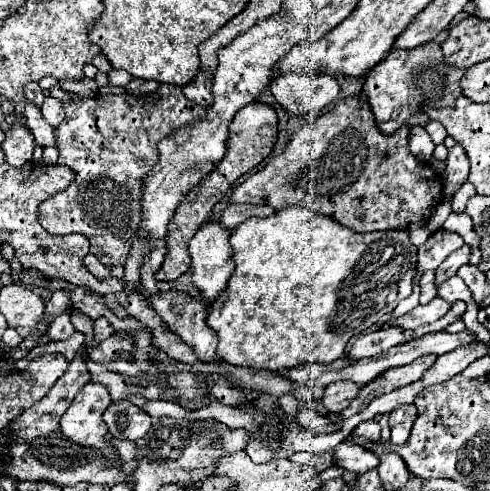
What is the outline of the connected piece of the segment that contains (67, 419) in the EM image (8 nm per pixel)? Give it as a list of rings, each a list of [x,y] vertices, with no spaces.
[[[88,382],[74,398],[70,408],[62,414],[60,428],[64,436],[82,446],[94,446],[108,454],[108,462],[118,464],[118,452],[104,440],[108,432],[106,422],[102,420],[104,410],[112,404],[108,390],[102,384]]]

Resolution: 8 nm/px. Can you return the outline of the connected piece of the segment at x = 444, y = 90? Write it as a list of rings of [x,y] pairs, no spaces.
[[[422,44],[412,50],[392,50],[380,66],[374,66],[366,76],[362,84],[362,92],[366,94],[376,124],[384,134],[392,134],[400,126],[406,124],[406,120],[418,112],[420,104],[430,102],[430,106],[446,108],[454,106],[454,98],[462,94],[458,82],[462,78],[464,70],[448,68],[442,58],[442,50],[438,44]]]

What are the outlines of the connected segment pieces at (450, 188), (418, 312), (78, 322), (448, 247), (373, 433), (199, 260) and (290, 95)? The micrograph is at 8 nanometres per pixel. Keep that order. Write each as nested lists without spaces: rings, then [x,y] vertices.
[[[454,144],[450,154],[448,154],[448,160],[446,160],[446,170],[444,170],[444,196],[448,194],[454,194],[468,178],[468,156],[464,154],[464,148],[460,144]]]
[[[436,296],[436,298],[434,298],[432,302],[428,302],[426,306],[416,306],[408,316],[397,320],[390,319],[388,323],[389,325],[400,326],[400,328],[404,328],[404,330],[414,330],[414,328],[418,328],[418,326],[422,326],[422,324],[436,322],[436,320],[442,318],[448,310],[450,310],[450,304]]]
[[[71,310],[71,322],[76,331],[85,335],[85,344],[90,344],[94,338],[93,320],[90,320],[86,314]]]
[[[444,228],[432,232],[430,238],[418,248],[418,270],[436,270],[442,264],[442,260],[454,250],[458,250],[462,244],[464,240],[456,232]]]
[[[374,420],[360,422],[360,424],[354,428],[352,436],[354,436],[354,438],[364,438],[364,440],[374,440],[374,442],[376,442],[376,440],[380,438],[380,426],[378,426],[378,422],[374,422]]]
[[[208,222],[204,224],[194,238],[190,240],[190,270],[192,270],[192,284],[200,290],[200,296],[206,304],[212,304],[224,290],[228,284],[228,278],[234,272],[234,262],[230,260],[230,244],[228,244],[228,236],[230,232],[222,226],[218,226],[218,222]]]
[[[280,74],[272,80],[270,90],[278,104],[288,114],[302,116],[308,112],[320,112],[328,104],[332,104],[338,96],[338,82],[330,74]]]

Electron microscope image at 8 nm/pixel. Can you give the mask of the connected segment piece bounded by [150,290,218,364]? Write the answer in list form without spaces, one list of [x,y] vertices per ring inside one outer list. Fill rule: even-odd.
[[[168,290],[164,294],[152,296],[150,302],[152,302],[152,308],[156,310],[156,314],[160,314],[160,318],[170,326],[170,330],[174,330],[196,352],[200,362],[210,364],[210,362],[214,362],[218,358],[216,356],[218,338],[216,338],[216,332],[206,326],[208,308],[204,306],[204,302],[200,298],[192,298],[192,296],[188,296],[184,292],[178,292],[178,290]]]

